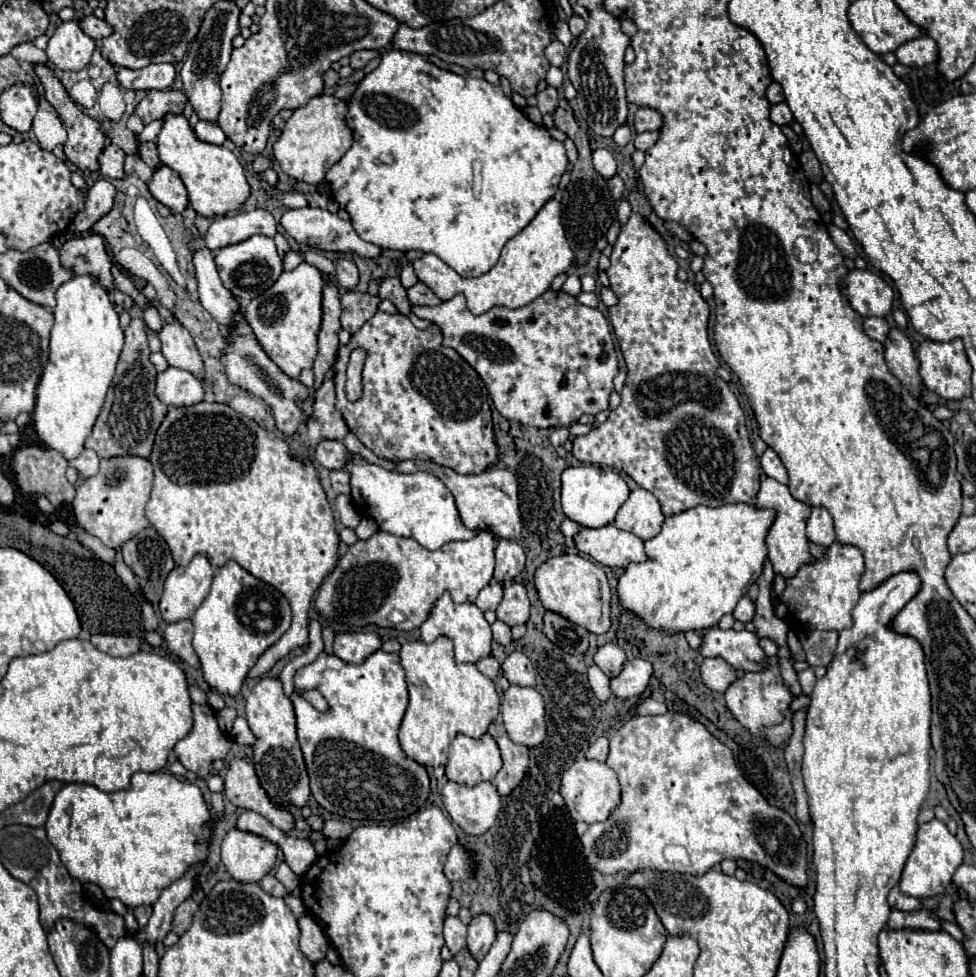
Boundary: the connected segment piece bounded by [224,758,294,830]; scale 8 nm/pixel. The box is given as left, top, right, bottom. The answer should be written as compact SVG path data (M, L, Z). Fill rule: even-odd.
M232 760L224 776L224 796L244 810L254 810L270 820L280 830L294 828L294 818L288 808L282 808L270 800L266 790L260 786L256 770L246 760Z

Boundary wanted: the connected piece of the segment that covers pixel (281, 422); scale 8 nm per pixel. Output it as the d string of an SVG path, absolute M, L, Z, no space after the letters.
M240 312L240 320L244 320L244 328L240 328L240 336L228 336L228 348L224 350L224 368L228 372L228 380L248 392L252 392L254 396L262 398L274 412L276 418L276 426L278 430L286 432L286 434L294 434L298 430L298 424L304 420L304 414L300 412L300 408L296 408L296 398L308 400L308 388L304 384L300 384L298 380L286 376L262 350L262 346L258 344L252 328L248 326L244 314Z

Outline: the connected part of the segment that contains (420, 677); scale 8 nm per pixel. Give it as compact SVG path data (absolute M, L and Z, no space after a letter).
M440 636L432 644L422 640L406 642L400 650L400 666L406 672L410 704L398 738L406 756L422 766L446 764L448 746L456 734L480 738L500 712L494 682L480 674L474 664L456 664L452 654L452 640L448 636Z

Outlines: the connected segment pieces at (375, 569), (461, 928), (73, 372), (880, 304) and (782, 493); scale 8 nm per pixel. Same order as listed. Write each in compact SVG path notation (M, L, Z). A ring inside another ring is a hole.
M380 530L348 548L332 574L322 582L314 608L322 620L346 624L348 628L386 628L386 616L396 608L406 614L406 622L398 624L398 630L420 628L444 590L450 592L456 604L476 600L478 592L492 580L494 546L496 538L486 530L470 540L448 542L434 552L422 548L412 538Z
M452 916L446 918L444 940L452 954L458 954L466 946L466 926L460 922L460 918L452 918Z
M74 276L64 282L56 292L56 300L50 356L36 388L32 424L38 438L70 462L84 450L84 442L102 410L106 390L124 346L124 332L108 292L92 276Z
M852 270L842 280L842 292L846 294L852 308L868 318L868 316L888 316L892 310L894 290L888 286L878 274L870 270Z
M764 478L762 484L760 484L760 492L756 496L756 508L770 508L770 510L776 512L774 522L772 522L772 526L768 530L768 536L766 536L768 558L772 560L774 572L788 578L788 576L792 576L792 572L796 572L796 568L800 568L800 564L804 564L804 560L814 560L810 556L808 538L806 538L806 520L808 520L810 506L796 500L790 494L786 484L776 482L774 478Z

